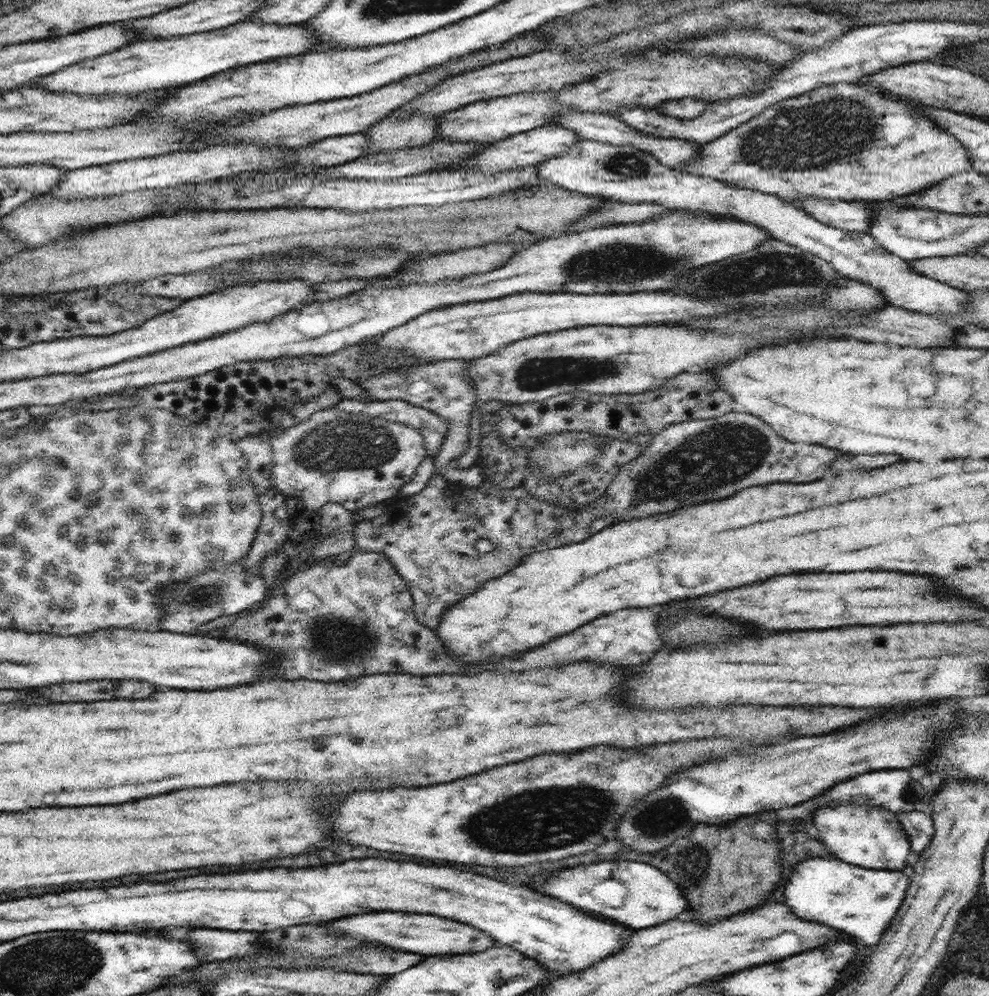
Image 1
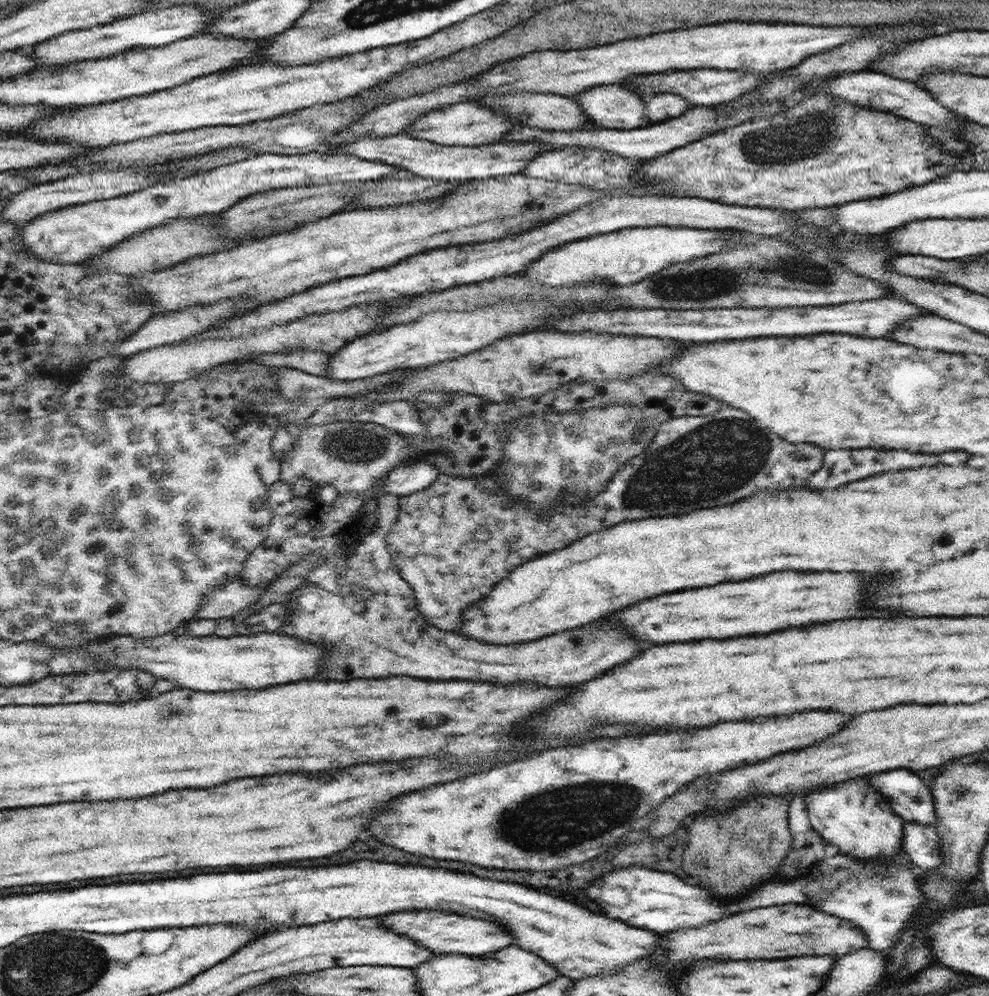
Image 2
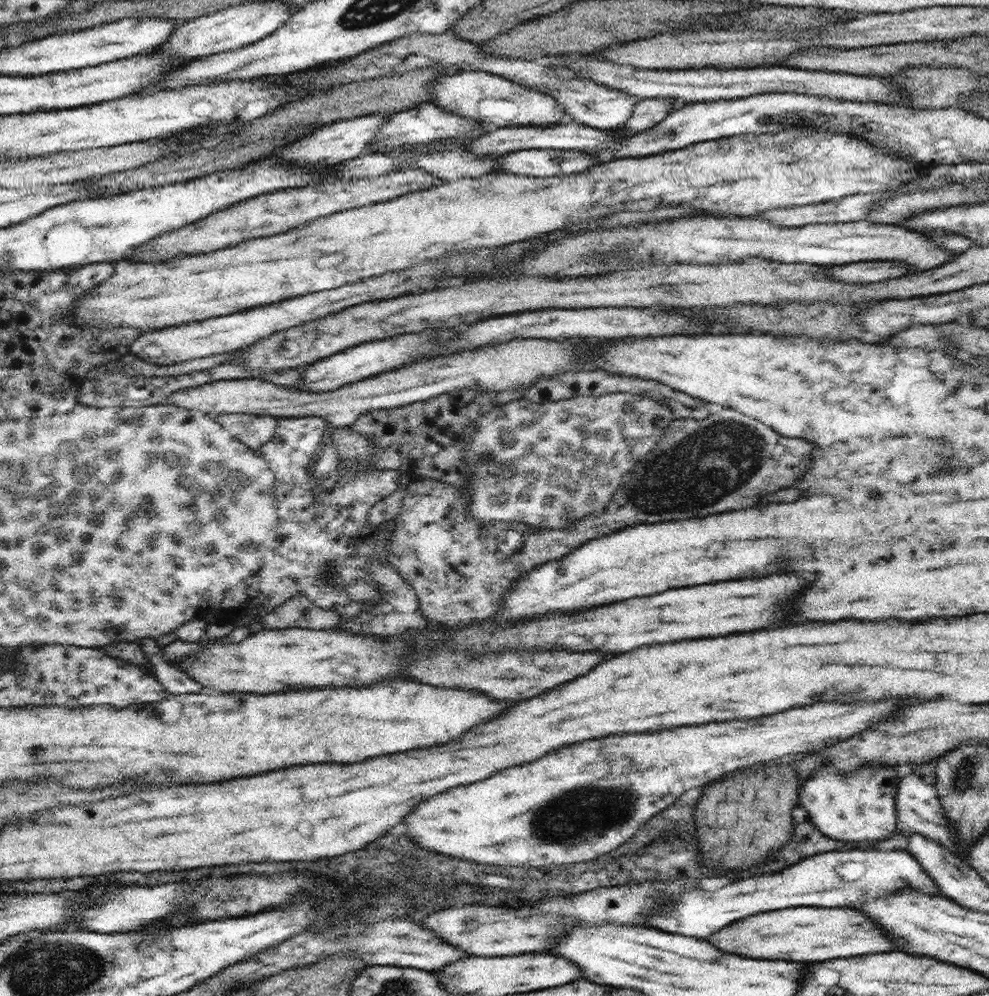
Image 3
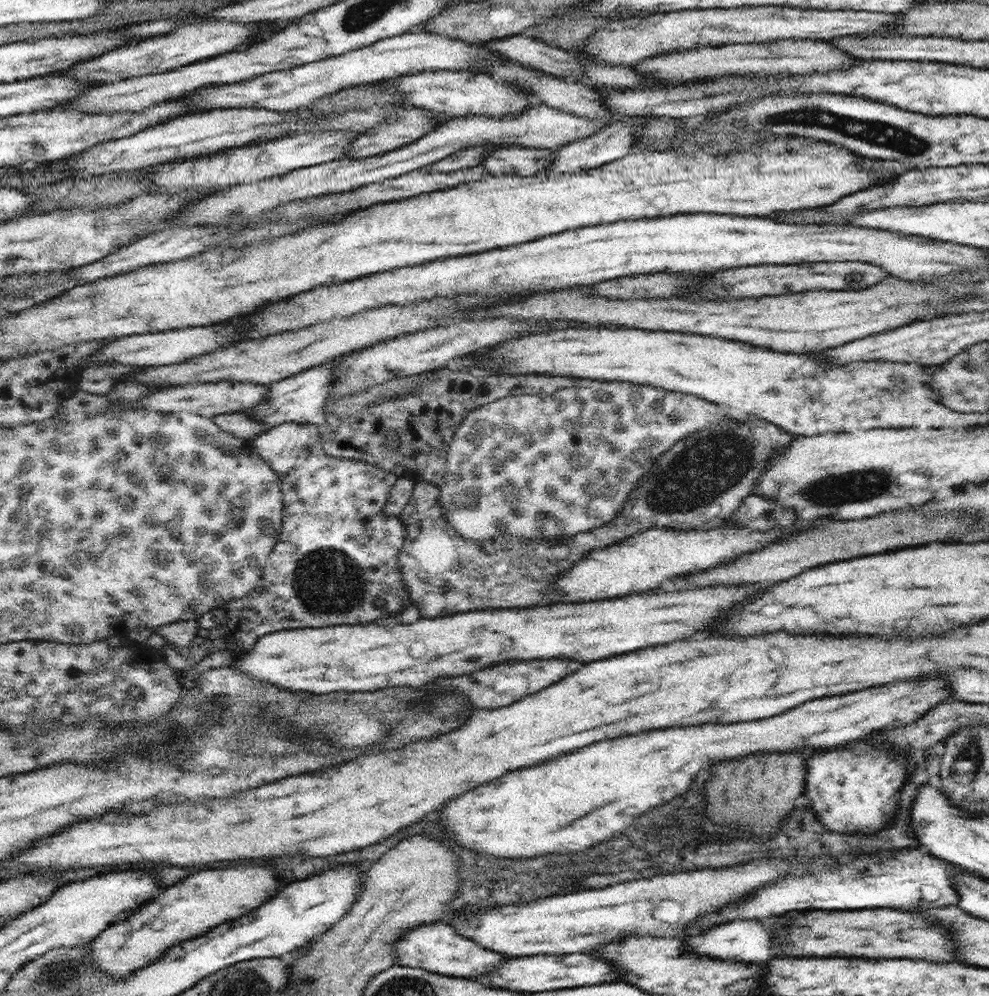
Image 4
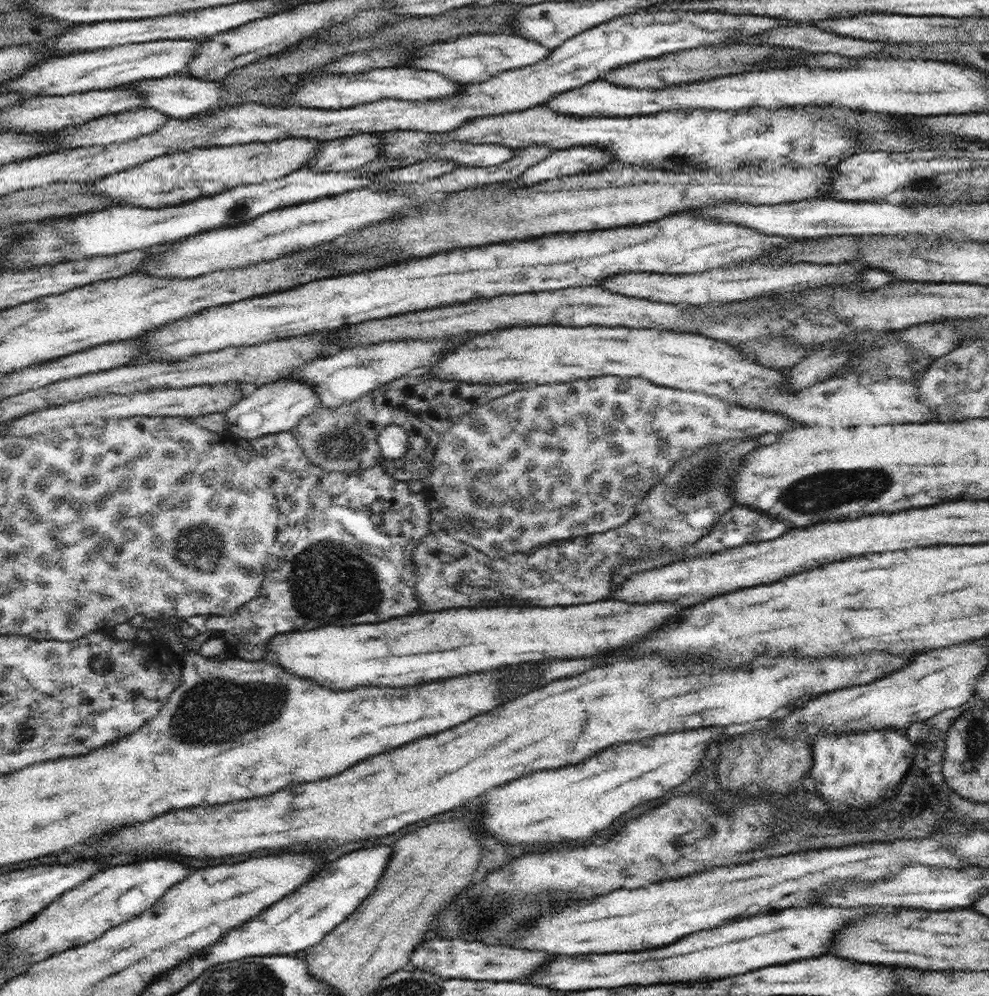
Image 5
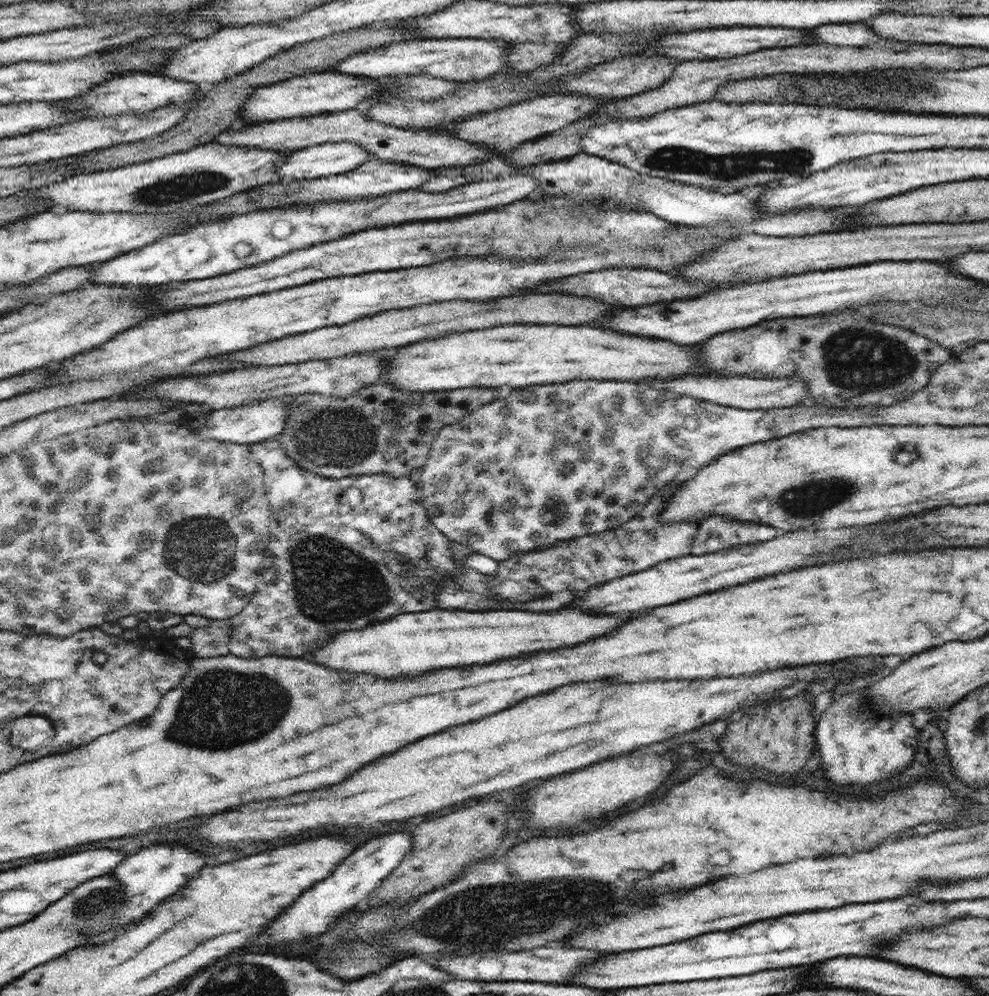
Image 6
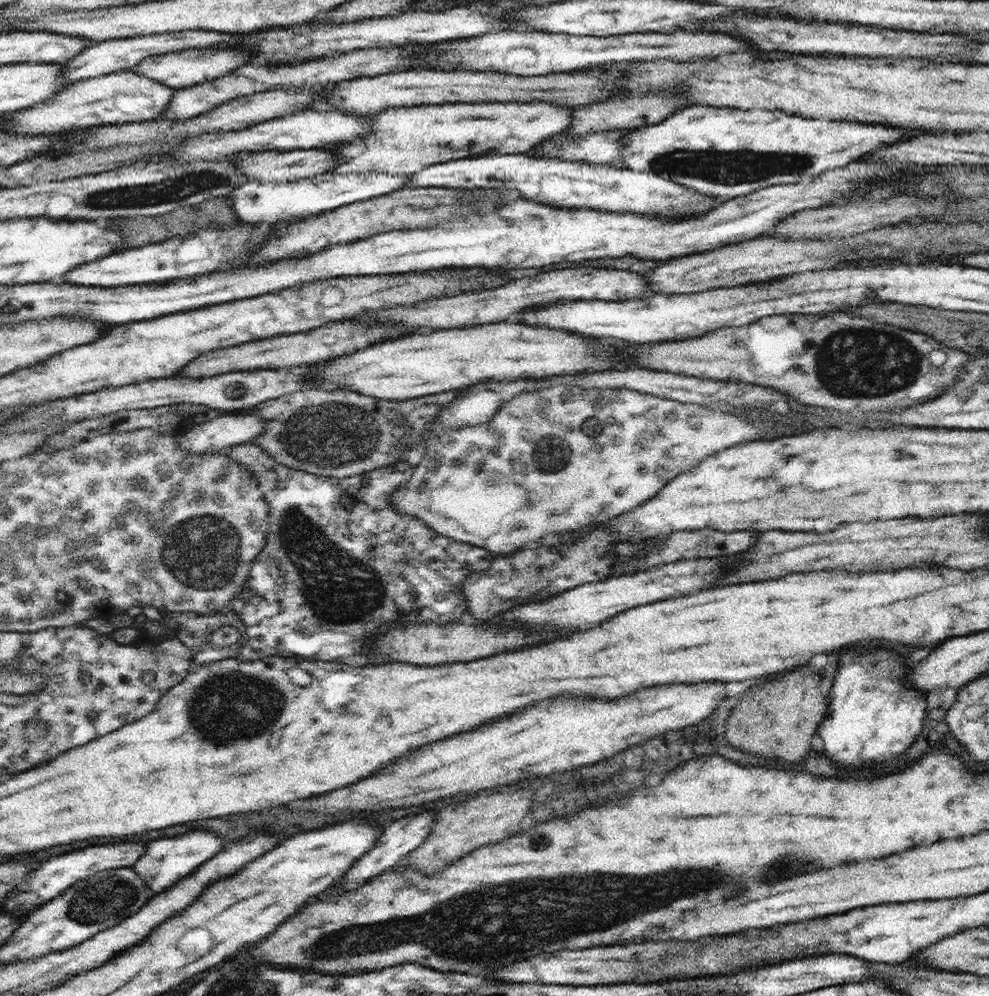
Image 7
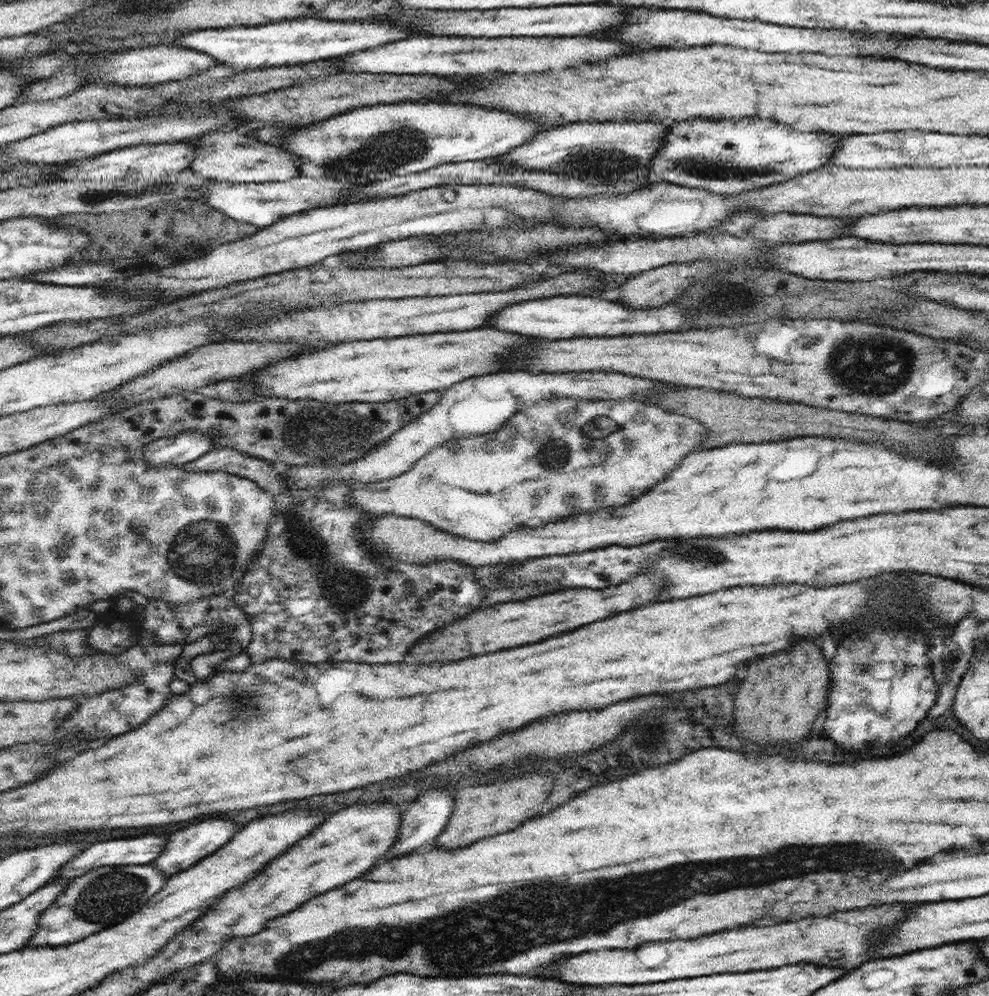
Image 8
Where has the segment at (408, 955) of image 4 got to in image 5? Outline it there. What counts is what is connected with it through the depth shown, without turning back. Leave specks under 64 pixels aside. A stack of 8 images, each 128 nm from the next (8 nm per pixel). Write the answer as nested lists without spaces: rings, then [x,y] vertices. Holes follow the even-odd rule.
[[[426,938],[430,942],[419,944],[414,948],[410,958],[410,967],[431,972],[442,978],[468,980],[528,980],[538,968],[544,968],[556,954],[546,952],[530,952],[518,950],[510,946],[486,946],[480,942],[466,942],[466,940],[442,940],[442,938]]]

